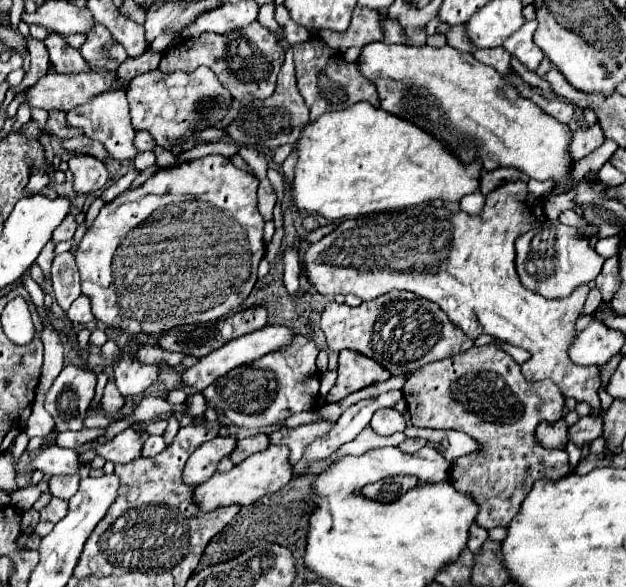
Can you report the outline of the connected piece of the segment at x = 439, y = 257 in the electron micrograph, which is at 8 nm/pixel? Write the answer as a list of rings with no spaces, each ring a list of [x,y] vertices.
[[[507,181],[485,197],[485,207],[479,215],[449,211],[449,217],[437,217],[435,207],[421,205],[401,211],[363,215],[359,219],[345,219],[329,235],[307,247],[303,257],[303,271],[309,283],[321,295],[353,293],[361,301],[371,301],[399,289],[435,301],[449,315],[449,319],[463,329],[467,337],[477,339],[481,333],[489,333],[501,341],[531,351],[531,359],[521,365],[527,379],[553,379],[565,397],[587,401],[593,407],[593,415],[599,415],[599,367],[575,365],[567,355],[567,347],[571,345],[571,339],[575,335],[575,321],[589,295],[589,287],[581,285],[565,299],[545,299],[543,295],[527,291],[515,271],[515,239],[545,221],[547,215],[543,209],[543,201],[527,191],[527,183]]]

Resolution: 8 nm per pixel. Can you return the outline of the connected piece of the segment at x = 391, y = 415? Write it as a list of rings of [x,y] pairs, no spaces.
[[[379,409],[375,411],[373,419],[371,419],[371,427],[379,433],[379,435],[393,435],[397,431],[405,431],[405,419],[399,411],[395,409]]]

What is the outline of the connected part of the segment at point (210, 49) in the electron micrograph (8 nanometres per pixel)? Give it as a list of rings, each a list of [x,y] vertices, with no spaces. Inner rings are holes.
[[[253,21],[227,35],[199,35],[189,41],[179,41],[175,47],[163,53],[159,69],[163,73],[173,73],[173,71],[191,73],[201,65],[209,67],[217,75],[219,83],[223,83],[223,87],[233,97],[231,111],[222,121],[214,125],[215,128],[224,128],[236,119],[243,103],[251,99],[267,99],[275,91],[275,79],[279,67],[283,65],[283,55],[285,51],[277,43],[277,35],[271,33],[267,27],[263,27],[259,21]]]

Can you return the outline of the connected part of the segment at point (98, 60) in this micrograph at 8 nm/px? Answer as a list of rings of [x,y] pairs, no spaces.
[[[95,23],[95,25],[85,33],[85,37],[87,37],[87,41],[83,43],[83,47],[81,47],[79,51],[81,51],[83,59],[89,63],[89,67],[91,67],[93,71],[103,69],[103,71],[115,73],[117,67],[119,67],[119,63],[117,63],[115,59],[111,59],[109,53],[107,53],[107,47],[115,43],[115,39],[113,39],[113,35],[109,33],[109,29],[107,29],[105,25],[101,25],[101,23]]]

